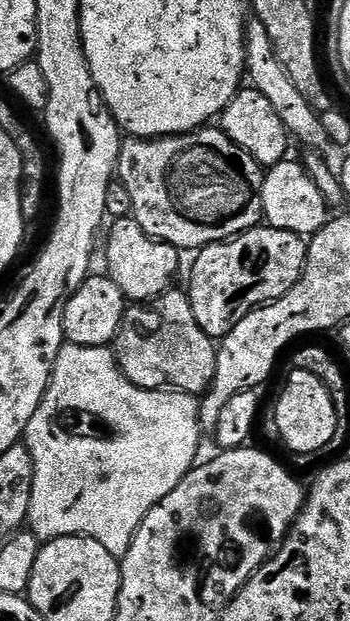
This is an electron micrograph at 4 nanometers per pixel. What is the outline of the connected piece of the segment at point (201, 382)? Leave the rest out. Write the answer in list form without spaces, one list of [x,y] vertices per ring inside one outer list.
[[[184,290],[164,291],[158,299],[128,308],[117,330],[117,364],[130,381],[148,391],[176,389],[197,397],[208,391],[215,377],[218,344],[195,321]]]

